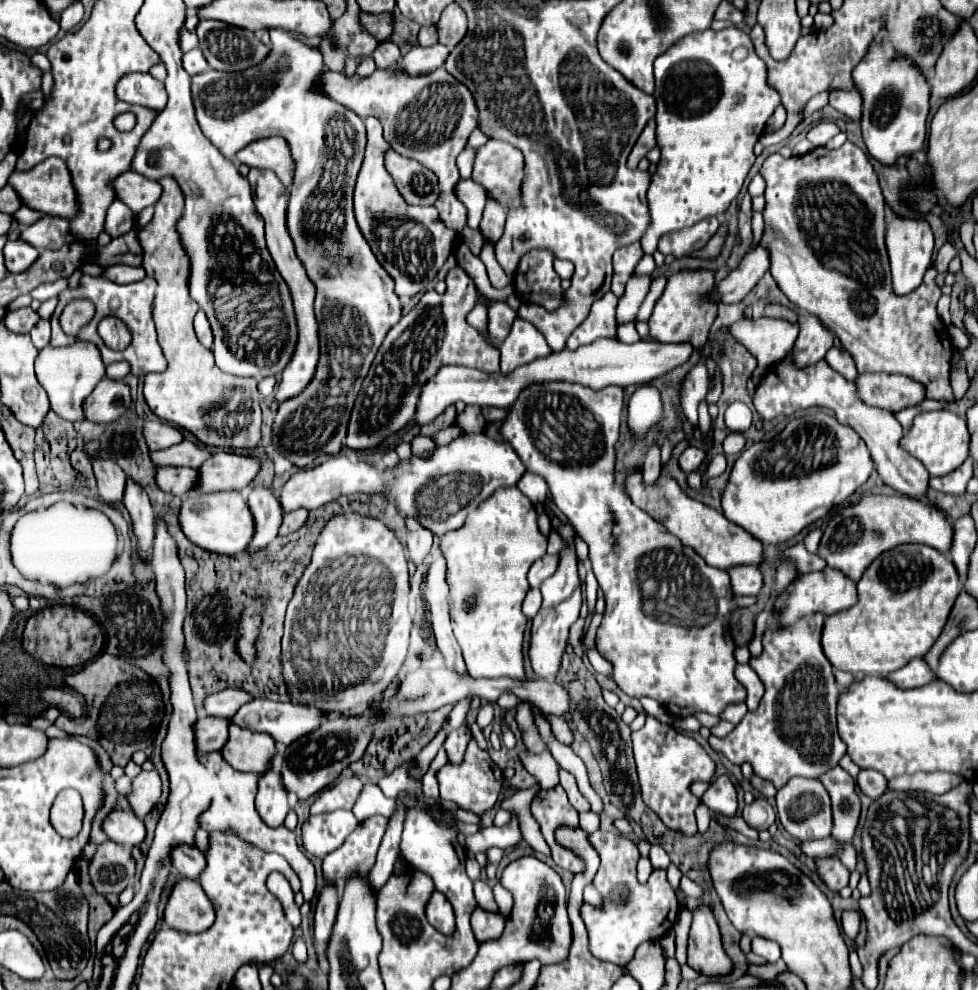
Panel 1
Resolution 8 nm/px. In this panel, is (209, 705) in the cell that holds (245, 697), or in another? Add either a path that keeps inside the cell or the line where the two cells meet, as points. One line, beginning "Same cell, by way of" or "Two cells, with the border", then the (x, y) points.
Same cell, by way of (227, 706)

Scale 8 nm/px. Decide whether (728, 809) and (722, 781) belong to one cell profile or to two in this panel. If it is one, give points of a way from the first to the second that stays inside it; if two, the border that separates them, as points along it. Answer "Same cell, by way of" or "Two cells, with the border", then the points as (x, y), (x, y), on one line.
Same cell, by way of (723, 795)

